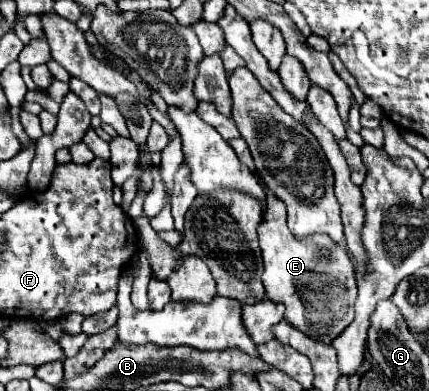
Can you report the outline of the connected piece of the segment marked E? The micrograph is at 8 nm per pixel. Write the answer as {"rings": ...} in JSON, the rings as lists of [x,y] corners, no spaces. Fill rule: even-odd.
{"rings":[[[266,188],[266,208],[262,212],[262,224],[258,226],[258,240],[264,258],[266,296],[272,302],[286,306],[286,320],[314,340],[332,342],[354,318],[356,280],[354,264],[346,250],[334,244],[326,234],[316,234],[314,242],[298,240],[286,226],[286,206],[280,198]]]}

